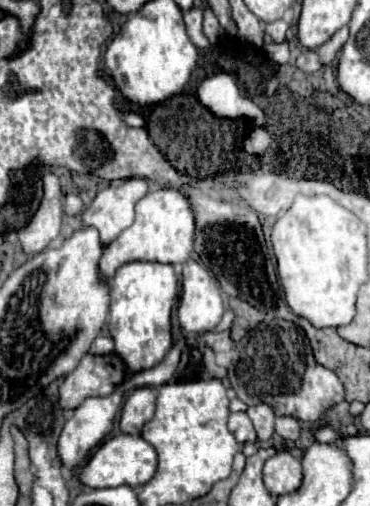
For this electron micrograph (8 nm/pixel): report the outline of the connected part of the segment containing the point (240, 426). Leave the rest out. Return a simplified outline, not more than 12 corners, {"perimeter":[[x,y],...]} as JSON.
{"perimeter":[[245,412],[229,416],[229,430],[239,444],[255,442]]}

